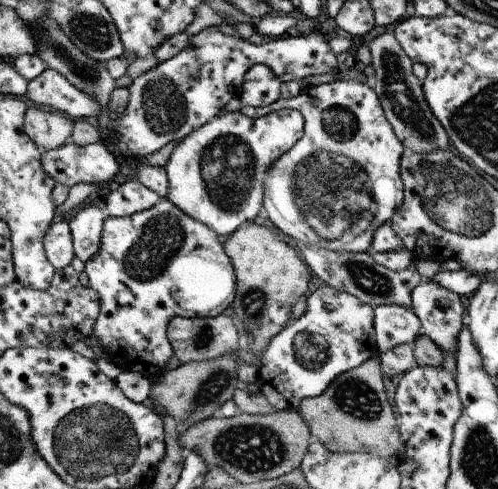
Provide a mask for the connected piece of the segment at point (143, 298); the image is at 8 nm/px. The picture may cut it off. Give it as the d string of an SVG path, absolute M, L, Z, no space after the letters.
M167 198L159 200L151 209L133 215L107 217L99 253L85 263L84 271L101 303L93 329L95 337L101 341L105 359L123 370L143 375L151 383L162 378L167 370L167 361L173 357L167 335L169 322L174 317L217 317L227 307L232 307L236 294L236 273L223 249L223 240L205 223L185 215Z

